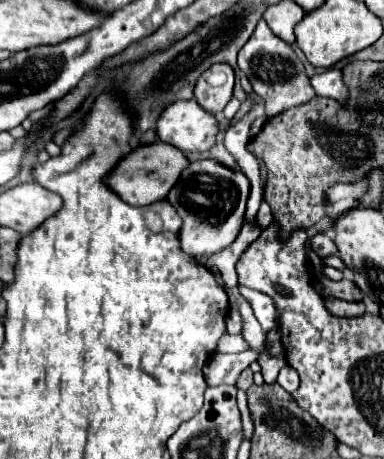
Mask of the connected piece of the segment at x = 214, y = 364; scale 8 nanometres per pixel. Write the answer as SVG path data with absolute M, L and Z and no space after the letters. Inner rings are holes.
M246 349L242 353L236 353L236 355L220 355L220 353L214 353L206 367L204 367L204 377L206 377L206 383L210 387L214 385L234 385L236 379L240 377L242 369L246 369L250 363L258 361L260 353L254 351L254 349Z

